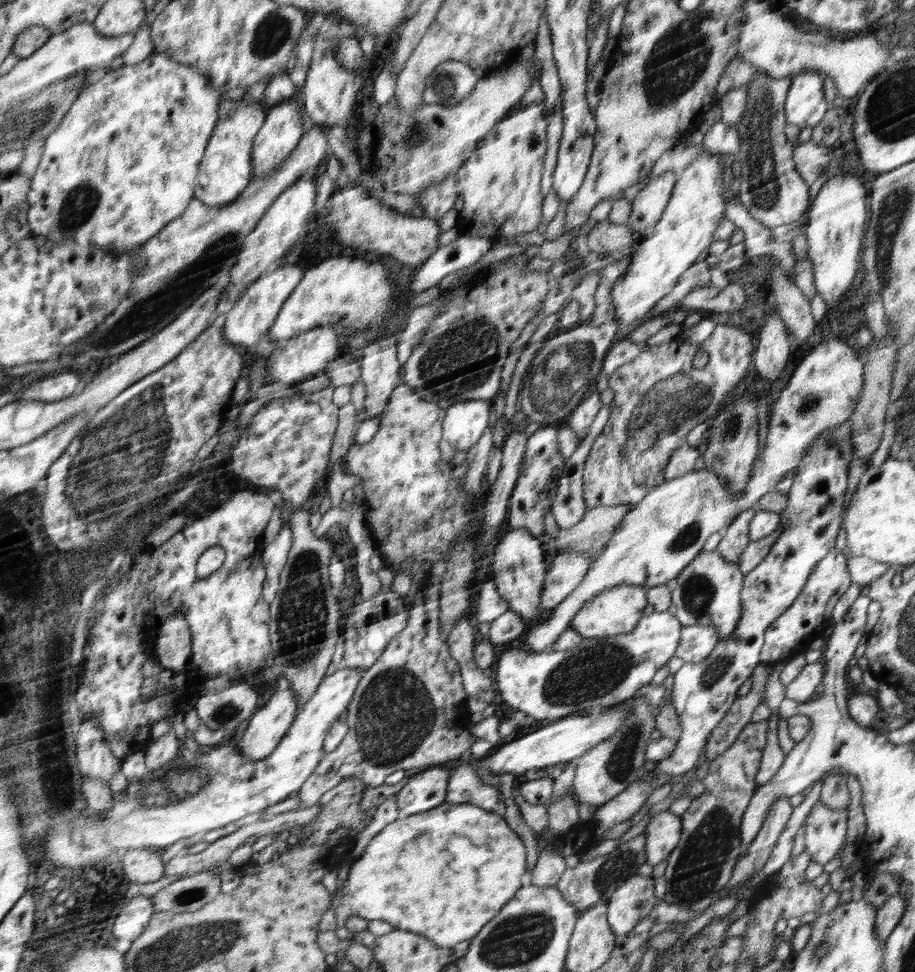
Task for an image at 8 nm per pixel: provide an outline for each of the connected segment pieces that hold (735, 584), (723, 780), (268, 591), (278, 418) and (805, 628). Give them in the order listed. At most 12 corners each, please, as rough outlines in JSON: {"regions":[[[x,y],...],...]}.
{"regions":[[[698,554],[675,579],[683,626],[713,624],[719,641],[743,612],[737,563]],[[768,720],[708,766],[682,815],[666,903],[696,917],[728,883]],[[286,522],[264,549],[267,582],[263,599],[276,597],[280,576],[292,544]],[[334,388],[270,400],[232,472],[286,517],[329,475]],[[830,550],[768,628],[762,663],[791,659],[833,625],[851,586]]]}

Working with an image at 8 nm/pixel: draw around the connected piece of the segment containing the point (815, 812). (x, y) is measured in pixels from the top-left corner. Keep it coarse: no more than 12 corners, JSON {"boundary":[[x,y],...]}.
{"boundary":[[819,800],[805,819],[805,850],[825,865],[843,848],[850,812]]}

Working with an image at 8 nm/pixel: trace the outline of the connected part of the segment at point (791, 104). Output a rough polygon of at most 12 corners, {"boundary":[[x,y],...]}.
{"boundary":[[818,72],[795,75],[788,124],[813,128],[829,107]]}

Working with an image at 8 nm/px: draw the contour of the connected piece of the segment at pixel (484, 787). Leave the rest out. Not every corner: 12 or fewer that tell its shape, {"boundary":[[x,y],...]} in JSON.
{"boundary":[[474,761],[450,771],[448,803],[501,811],[499,790],[484,784]]}

